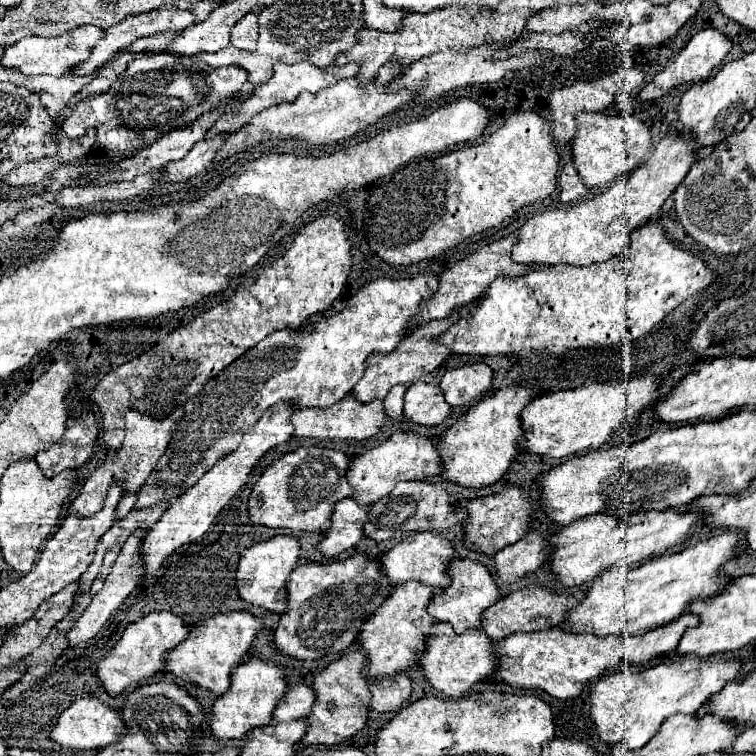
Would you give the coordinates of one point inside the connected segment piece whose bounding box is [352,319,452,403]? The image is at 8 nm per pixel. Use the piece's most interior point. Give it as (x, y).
(418, 354)

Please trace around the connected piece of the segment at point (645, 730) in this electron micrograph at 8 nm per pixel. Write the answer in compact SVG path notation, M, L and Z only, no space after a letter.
M682 657L674 663L660 663L652 667L623 669L626 661L606 669L602 679L590 687L590 717L604 743L626 741L630 749L644 747L650 737L660 731L660 723L674 713L696 713L698 707L726 683L736 681L738 661L716 661L700 657Z

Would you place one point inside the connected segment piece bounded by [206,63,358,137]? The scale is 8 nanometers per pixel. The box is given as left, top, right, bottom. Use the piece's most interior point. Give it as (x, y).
(288, 81)

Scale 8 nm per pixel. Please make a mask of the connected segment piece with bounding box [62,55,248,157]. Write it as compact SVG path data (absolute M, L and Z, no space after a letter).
M142 55L128 63L126 71L116 79L116 87L80 101L62 121L62 131L66 137L76 139L86 135L88 129L100 129L100 147L128 157L166 135L166 131L190 125L206 111L212 111L218 103L238 93L246 81L246 71L238 71L238 67L212 69L190 57Z

